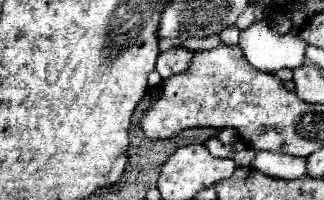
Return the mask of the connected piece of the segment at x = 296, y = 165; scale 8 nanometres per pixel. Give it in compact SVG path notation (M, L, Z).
M258 153L252 161L252 167L270 177L300 179L300 177L306 177L308 161L302 157L288 157L280 153Z

